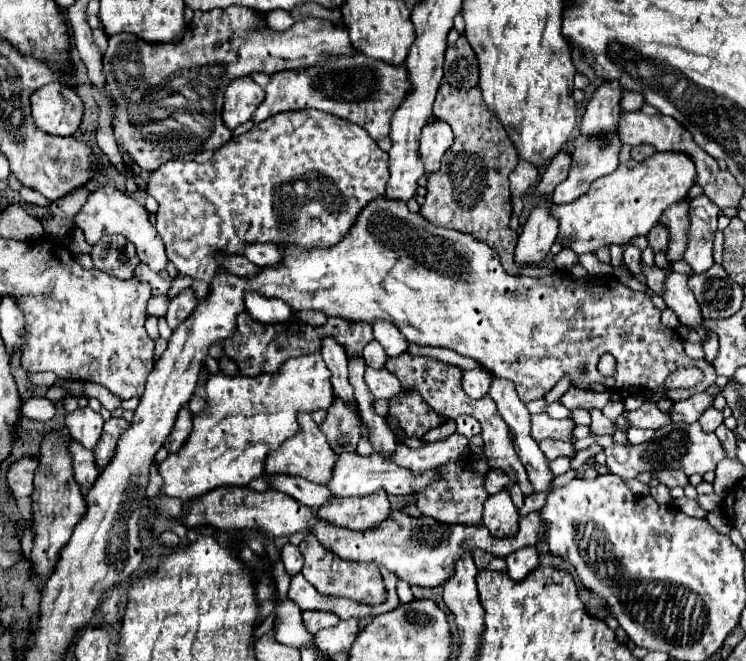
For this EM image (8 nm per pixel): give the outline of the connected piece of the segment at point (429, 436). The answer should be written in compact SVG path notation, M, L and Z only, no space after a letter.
M447 419L443 425L432 429L427 432L421 439L429 442L435 442L446 439L450 435L456 432L456 424L454 420Z

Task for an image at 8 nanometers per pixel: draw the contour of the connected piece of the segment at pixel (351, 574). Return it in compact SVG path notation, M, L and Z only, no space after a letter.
M305 533L303 543L299 545L303 557L305 557L305 567L303 567L303 577L321 593L321 595L333 595L333 597L345 597L357 603L365 605L379 605L387 599L387 589L383 585L381 573L377 565L367 565L367 563L357 563L357 561L347 561L331 551L327 551L319 539L313 533Z

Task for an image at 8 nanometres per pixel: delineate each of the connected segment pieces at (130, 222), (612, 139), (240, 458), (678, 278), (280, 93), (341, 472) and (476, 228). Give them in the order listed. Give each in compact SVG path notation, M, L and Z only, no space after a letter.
M101 185L95 193L91 193L87 197L87 203L75 217L75 227L83 229L85 239L91 245L95 245L103 235L115 235L115 233L123 235L125 239L129 239L135 245L139 259L143 263L147 263L153 271L161 271L169 263L169 259L165 259L165 247L161 243L161 237L157 235L155 227L149 221L149 211L139 201L135 201L127 193L115 189L113 185Z
M617 129L609 135L609 143L601 139L585 139L585 135L579 133L573 139L573 145L575 149L571 151L573 163L569 167L569 175L557 185L553 203L573 203L589 191L595 179L613 173L619 165L619 151L623 147L621 139L617 139Z
M309 353L301 355L295 359L285 361L277 373L261 373L257 377L243 377L243 375L223 375L219 373L209 373L207 385L207 405L203 411L193 415L193 431L181 451L171 453L165 461L159 463L159 473L163 477L163 495L177 497L181 501L189 501L195 497L205 495L207 491L221 487L221 485L247 485L251 479L265 475L263 463L265 457L289 437L293 437L301 427L297 423L299 413L313 413L319 409L329 409L335 395L331 387L331 371L327 371L325 361L321 359L319 353Z
M667 267L667 277L665 277L665 287L659 293L665 301L667 307L671 307L679 321L695 331L701 337L701 343L707 339L707 329L703 327L703 315L699 309L699 303L695 301L695 295L687 287L687 275L675 273L671 267Z
M361 53L353 57L329 57L325 59L325 65L319 67L273 73L269 85L265 87L265 101L253 113L251 121L261 123L281 111L309 107L347 119L349 123L363 127L373 139L381 139L389 135L391 117L409 91L411 83L405 63L401 63L401 67L393 67L391 63L381 63L379 59L369 59Z
M341 453L337 459L337 465L333 469L333 479L327 483L327 487L337 497L365 497L365 495L373 495L381 489L385 489L389 495L409 495L409 493L425 489L435 477L437 477L437 469L425 471L423 475L415 477L409 469L399 467L377 453L371 453L369 457L363 457L359 453Z
M443 83L437 91L433 113L447 121L455 131L455 143L445 153L441 169L427 179L425 205L421 215L439 227L457 229L469 233L477 239L487 241L501 255L501 263L509 273L527 275L527 277L545 277L551 275L551 269L539 267L517 267L513 261L513 251L517 245L517 233L509 229L511 217L511 195L507 175L519 163L517 149L513 147L505 127L501 127L497 115L485 107L479 87L473 89L455 89L449 83Z

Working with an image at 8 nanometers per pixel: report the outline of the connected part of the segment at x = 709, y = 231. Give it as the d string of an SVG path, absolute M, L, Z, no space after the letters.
M705 195L695 197L691 203L691 229L689 247L685 251L685 261L691 265L693 273L707 271L713 265L713 237L717 231L717 217L721 209L715 207Z

